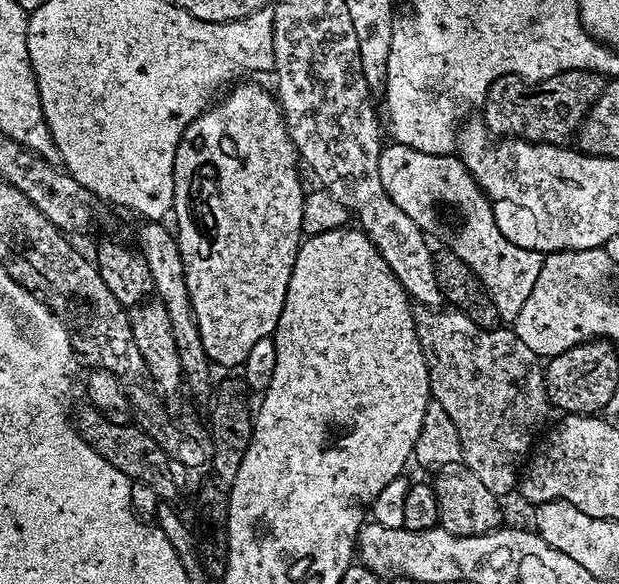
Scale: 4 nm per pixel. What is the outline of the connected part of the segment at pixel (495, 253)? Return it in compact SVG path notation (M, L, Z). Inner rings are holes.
M396 141L390 145L380 149L379 171L381 184L393 204L397 204L418 226L424 228L430 227L430 222L434 220L438 202L452 206L459 213L459 231L453 242L457 256L461 256L461 260L473 268L489 296L493 296L493 304L497 304L500 319L507 324L514 323L541 273L544 255L513 244L513 240L506 238L501 228L497 228L495 207L491 199L483 193L475 177L454 153L430 154Z

